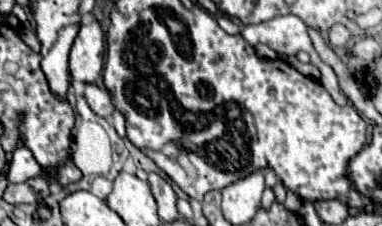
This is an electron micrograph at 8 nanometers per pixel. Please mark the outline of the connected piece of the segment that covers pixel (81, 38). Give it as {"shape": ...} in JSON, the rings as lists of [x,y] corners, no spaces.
{"shape":[[[97,21],[83,23],[69,53],[69,71],[75,81],[95,83],[103,71],[103,31]]]}

